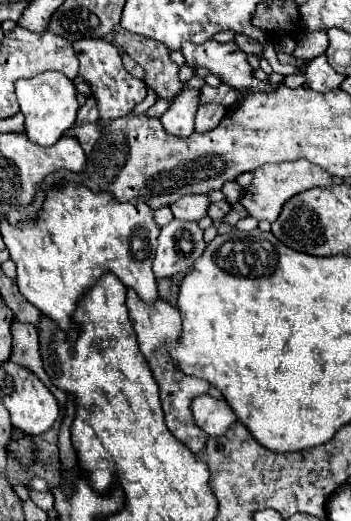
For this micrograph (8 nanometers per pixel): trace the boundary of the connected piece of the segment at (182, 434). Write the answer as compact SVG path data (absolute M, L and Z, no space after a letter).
M128 289L126 305L128 305L128 311L130 311L130 321L132 321L134 331L136 331L138 347L140 347L146 363L150 365L156 383L160 385L160 401L162 401L162 407L164 407L166 425L168 425L170 433L174 433L174 437L180 443L184 443L194 455L200 455L200 451L206 445L206 435L200 429L194 429L194 419L190 419L190 401L192 401L192 397L208 393L210 385L208 385L208 381L186 377L184 373L178 373L178 369L174 369L174 361L170 361L170 355L166 353L166 345L164 345L166 337L178 337L178 333L180 333L180 313L174 305L166 303L164 299L156 299L154 303L144 303L136 295L134 289Z

